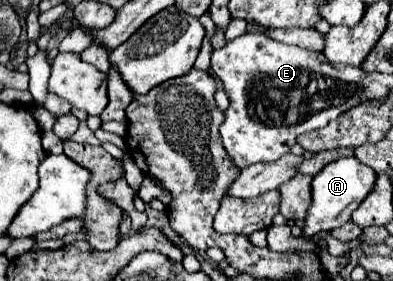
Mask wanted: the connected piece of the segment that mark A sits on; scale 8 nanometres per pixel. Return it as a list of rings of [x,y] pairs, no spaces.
[[[338,158],[336,162],[328,164],[312,180],[312,206],[308,210],[304,236],[310,238],[318,232],[330,232],[332,228],[338,228],[344,222],[348,222],[352,212],[374,190],[374,184],[376,184],[376,172],[370,166],[362,164],[358,158]]]

